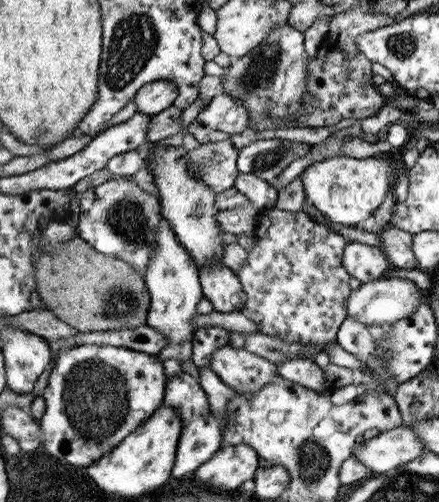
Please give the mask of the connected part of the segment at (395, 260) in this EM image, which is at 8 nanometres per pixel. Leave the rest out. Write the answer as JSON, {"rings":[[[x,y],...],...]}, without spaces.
{"rings":[[[387,226],[379,233],[378,245],[386,254],[392,268],[418,268],[413,252],[413,234],[396,227]]]}

